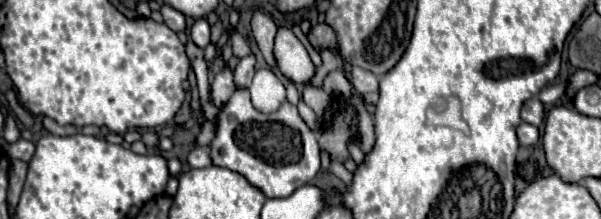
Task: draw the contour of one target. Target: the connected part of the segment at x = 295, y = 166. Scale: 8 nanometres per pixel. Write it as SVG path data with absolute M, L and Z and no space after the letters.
M238 88L222 106L216 120L216 136L210 142L214 166L242 174L266 198L288 198L320 172L318 136L302 120L288 100L270 114L254 108L248 88Z

